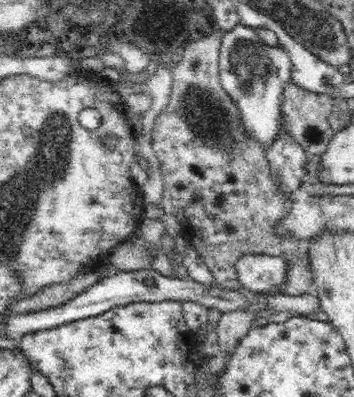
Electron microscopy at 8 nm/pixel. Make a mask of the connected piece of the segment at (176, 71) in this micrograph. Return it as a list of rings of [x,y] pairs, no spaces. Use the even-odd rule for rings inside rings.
[[[216,28],[205,39],[193,41],[187,49],[185,49],[183,56],[179,61],[173,64],[172,67],[172,91],[167,101],[167,105],[161,109],[161,112],[156,116],[154,122],[154,129],[152,138],[152,149],[159,160],[159,170],[161,170],[163,180],[163,194],[162,203],[163,209],[166,213],[173,214],[177,217],[182,227],[181,235],[189,240],[203,257],[204,262],[208,265],[211,275],[213,276],[213,283],[221,288],[235,289],[239,288],[239,280],[237,280],[235,263],[239,257],[244,253],[267,253],[277,255],[289,255],[297,250],[299,245],[300,235],[298,233],[290,233],[289,229],[285,228],[285,215],[287,215],[287,203],[295,202],[292,198],[292,193],[286,189],[286,185],[282,185],[282,177],[278,171],[274,171],[271,167],[269,158],[266,156],[267,147],[262,145],[262,142],[255,137],[255,131],[247,126],[247,121],[243,118],[243,111],[239,107],[238,101],[231,97],[229,93],[223,88],[221,82],[221,67],[219,59],[223,41],[227,37],[226,33],[229,29]]]

